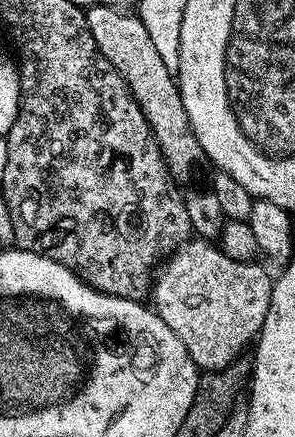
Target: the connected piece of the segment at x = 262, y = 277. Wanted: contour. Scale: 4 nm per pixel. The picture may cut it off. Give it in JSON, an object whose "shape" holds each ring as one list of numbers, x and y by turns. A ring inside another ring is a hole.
{"shape":[[200,237,185,242,161,263,152,282,152,309,180,336,199,371,222,370,239,361,238,353,261,334,274,284,272,274,256,263,232,260,213,241]]}

